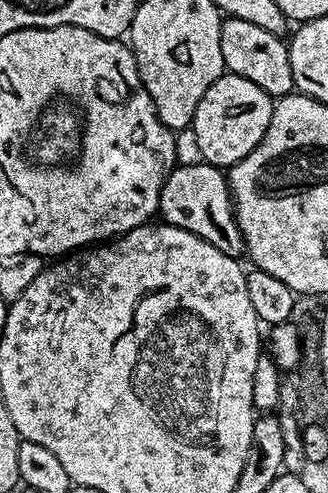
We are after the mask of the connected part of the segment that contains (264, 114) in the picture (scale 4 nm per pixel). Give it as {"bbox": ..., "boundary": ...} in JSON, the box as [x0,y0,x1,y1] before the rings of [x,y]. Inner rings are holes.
{"bbox":[190,71,277,165],"boundary":[[[237,71],[221,73],[214,85],[202,93],[202,101],[198,101],[198,109],[194,109],[192,118],[190,130],[202,148],[203,162],[223,165],[242,157],[242,153],[266,133],[266,125],[270,125],[270,117],[274,117],[276,101],[277,96],[258,85],[258,81],[250,81],[250,77],[242,77]]]}

